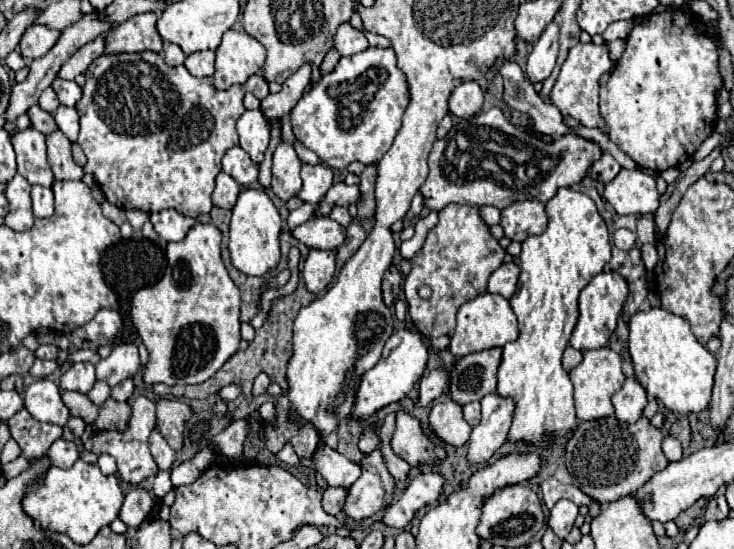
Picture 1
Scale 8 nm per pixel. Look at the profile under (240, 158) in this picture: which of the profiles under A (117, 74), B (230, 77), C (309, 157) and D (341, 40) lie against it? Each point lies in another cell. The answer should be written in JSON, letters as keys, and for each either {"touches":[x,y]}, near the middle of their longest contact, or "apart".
{"A":{"touches":[224,154]},"B":"apart","C":"apart","D":"apart"}

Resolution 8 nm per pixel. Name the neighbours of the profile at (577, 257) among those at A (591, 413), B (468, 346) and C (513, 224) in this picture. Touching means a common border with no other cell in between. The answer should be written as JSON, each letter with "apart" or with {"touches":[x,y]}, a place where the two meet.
{"A":{"touches":[573,394]},"B":{"touches":[517,322]},"C":{"touches":[546,224]}}

